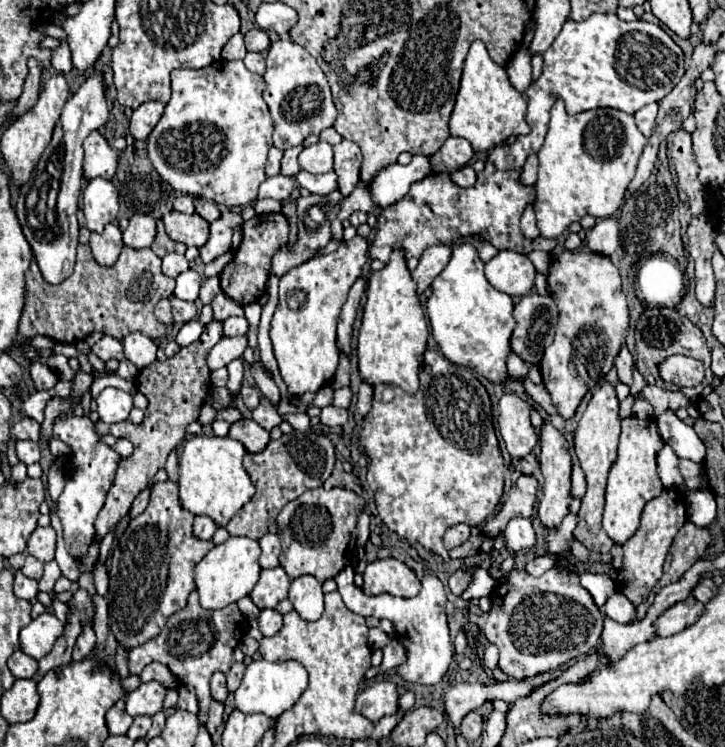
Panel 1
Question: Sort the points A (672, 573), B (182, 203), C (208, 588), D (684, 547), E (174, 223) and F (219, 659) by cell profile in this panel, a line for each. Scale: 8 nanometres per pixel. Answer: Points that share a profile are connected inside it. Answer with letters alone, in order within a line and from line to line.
A D
B
C
E
F

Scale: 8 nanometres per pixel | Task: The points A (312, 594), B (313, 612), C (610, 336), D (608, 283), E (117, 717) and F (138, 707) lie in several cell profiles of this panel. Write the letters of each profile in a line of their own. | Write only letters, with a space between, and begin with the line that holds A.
A B
C D
E
F

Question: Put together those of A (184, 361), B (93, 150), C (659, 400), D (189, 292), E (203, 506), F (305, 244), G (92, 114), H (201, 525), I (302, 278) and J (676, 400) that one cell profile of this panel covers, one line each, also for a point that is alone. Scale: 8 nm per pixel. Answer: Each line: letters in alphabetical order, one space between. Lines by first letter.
A
B
C J
D
E
F
G
H
I

